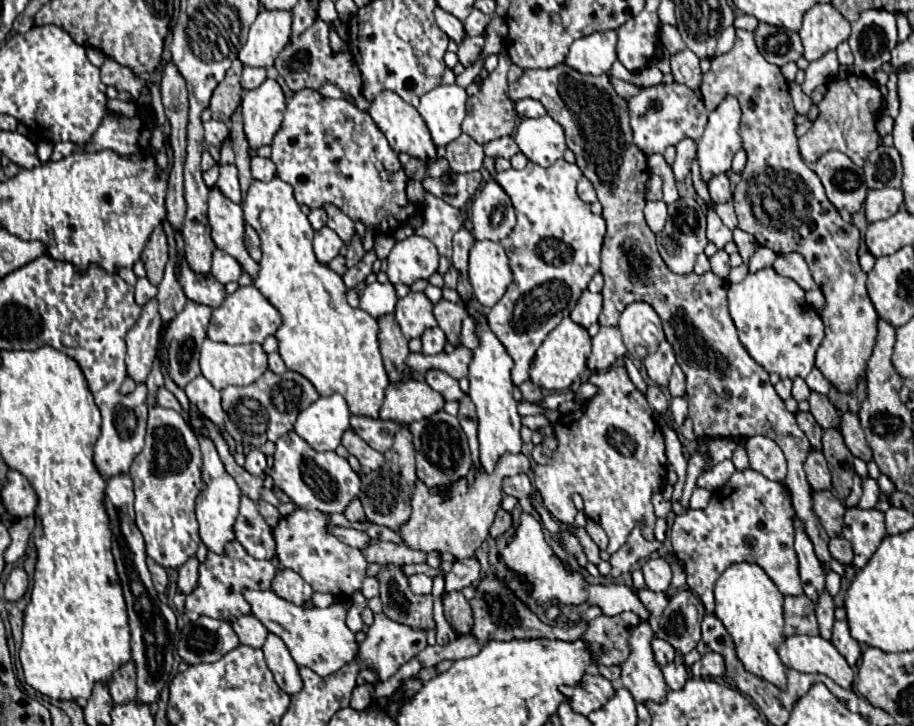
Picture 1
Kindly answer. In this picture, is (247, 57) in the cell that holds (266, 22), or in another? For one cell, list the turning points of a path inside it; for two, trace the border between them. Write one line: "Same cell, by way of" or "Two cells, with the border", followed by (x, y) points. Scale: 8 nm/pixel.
Same cell, by way of (256, 61)

